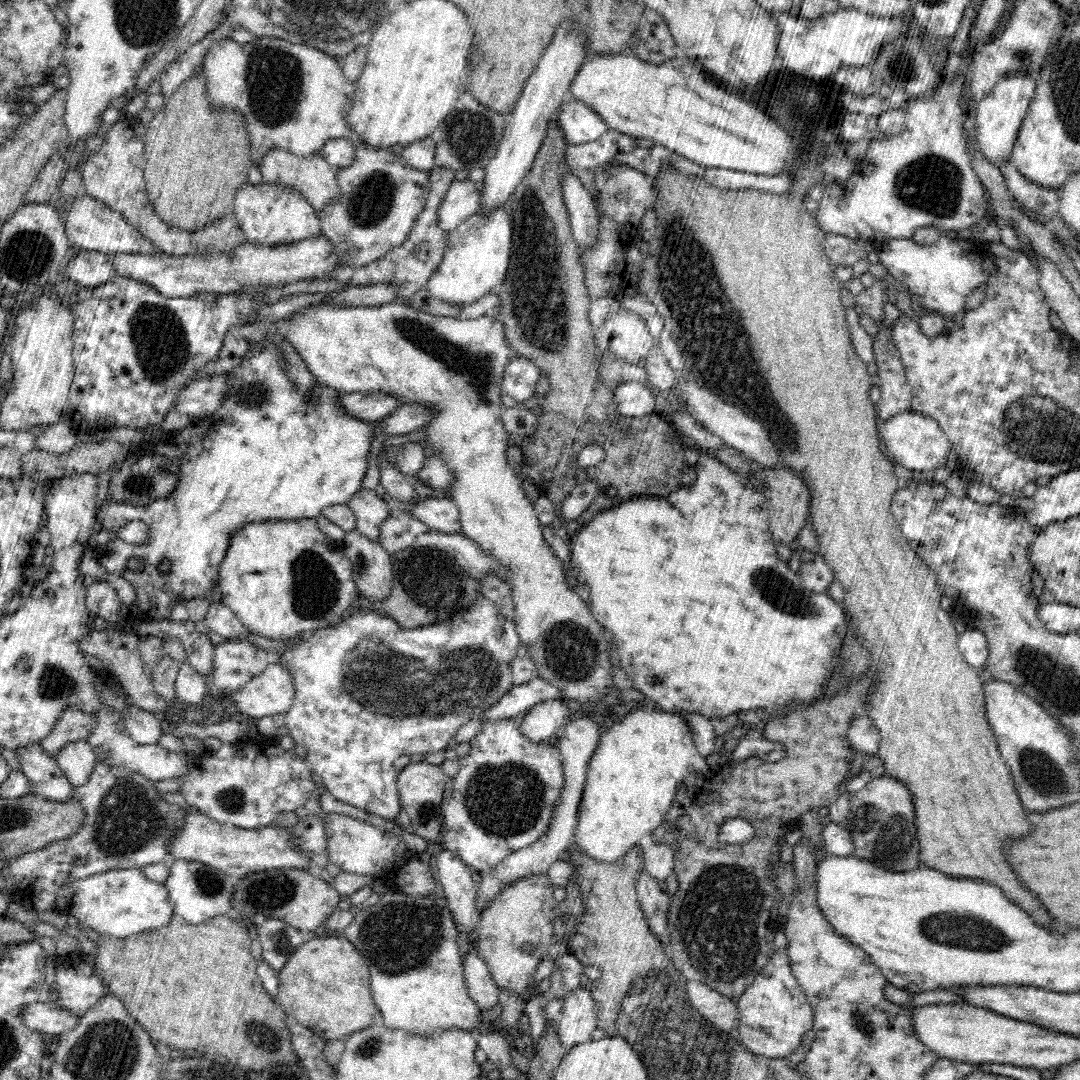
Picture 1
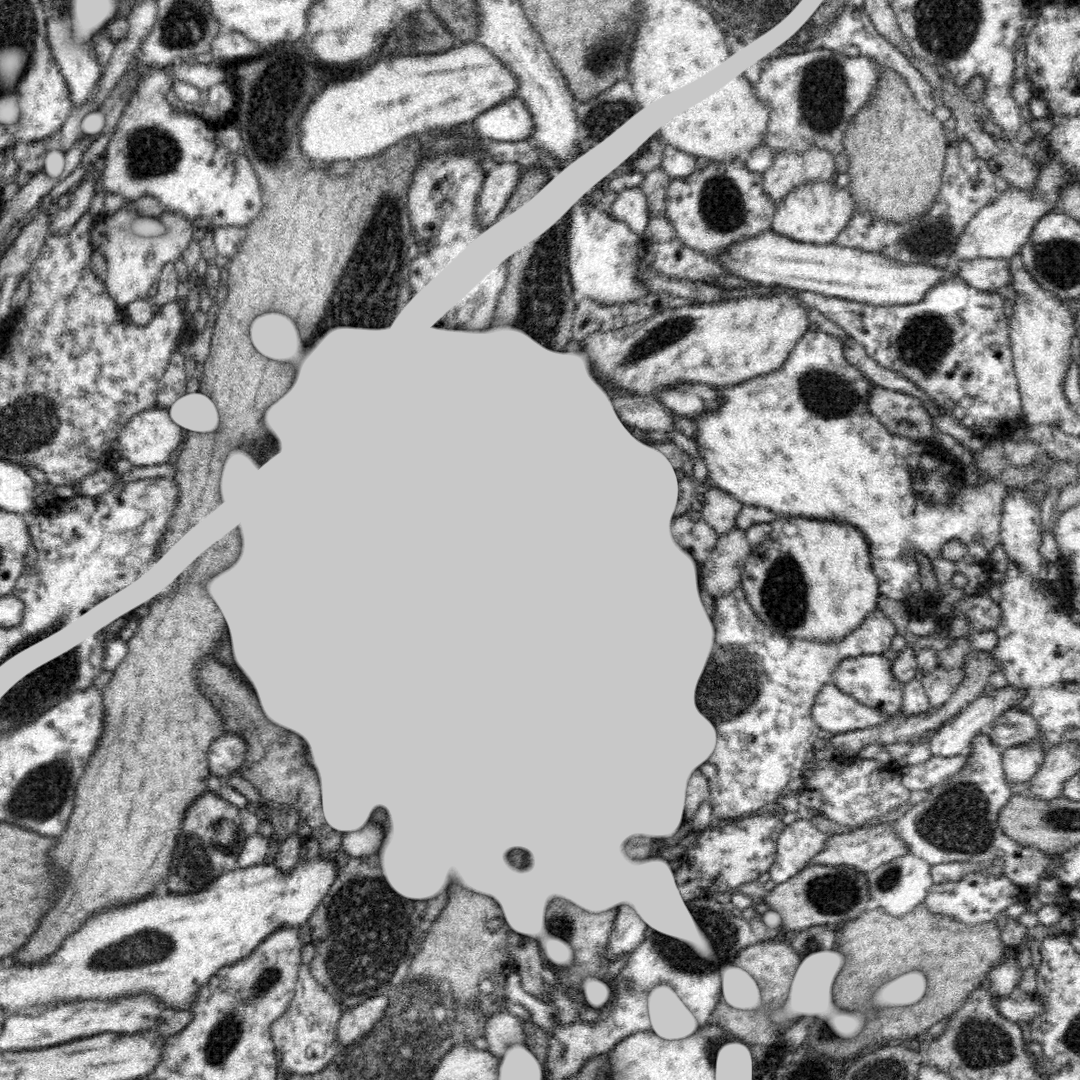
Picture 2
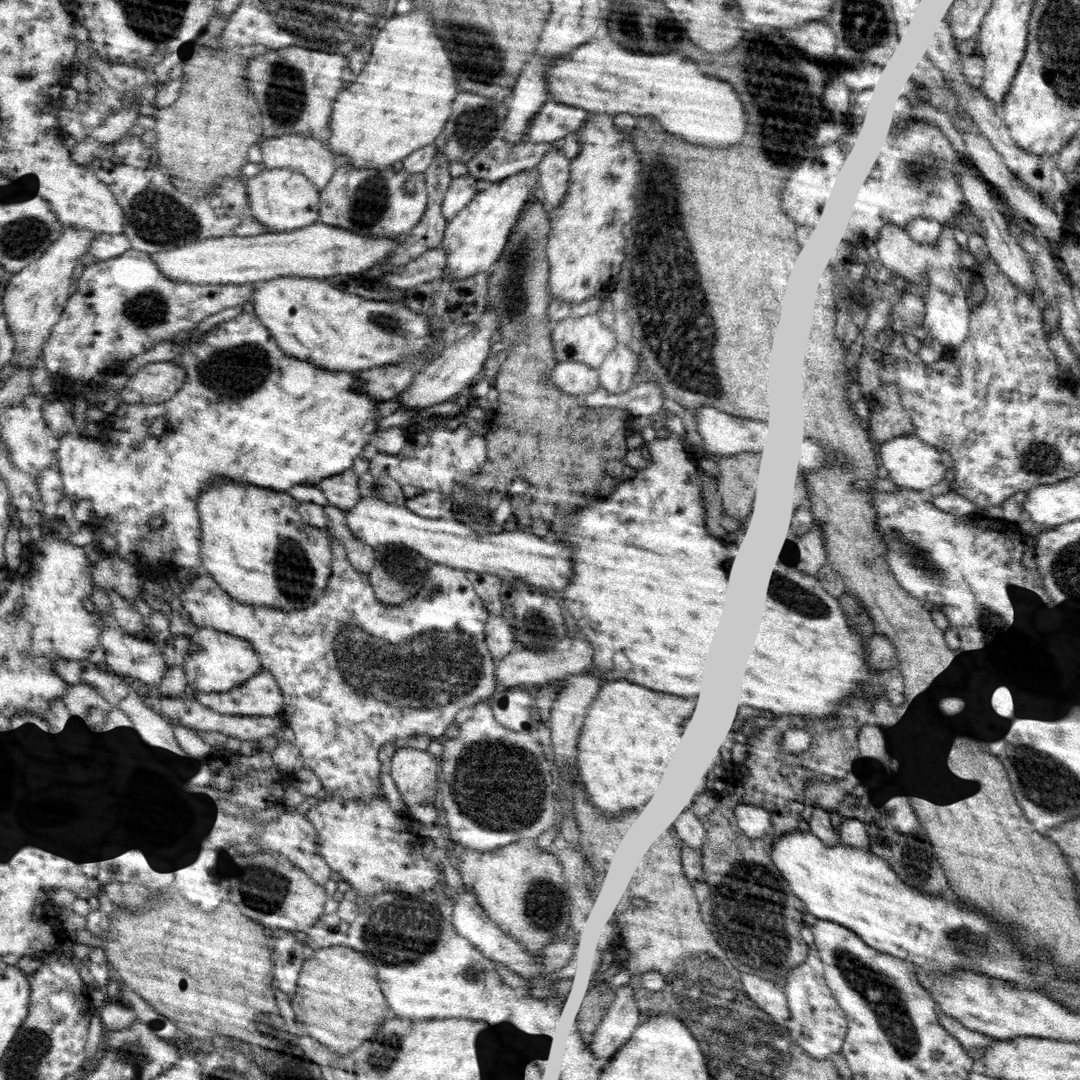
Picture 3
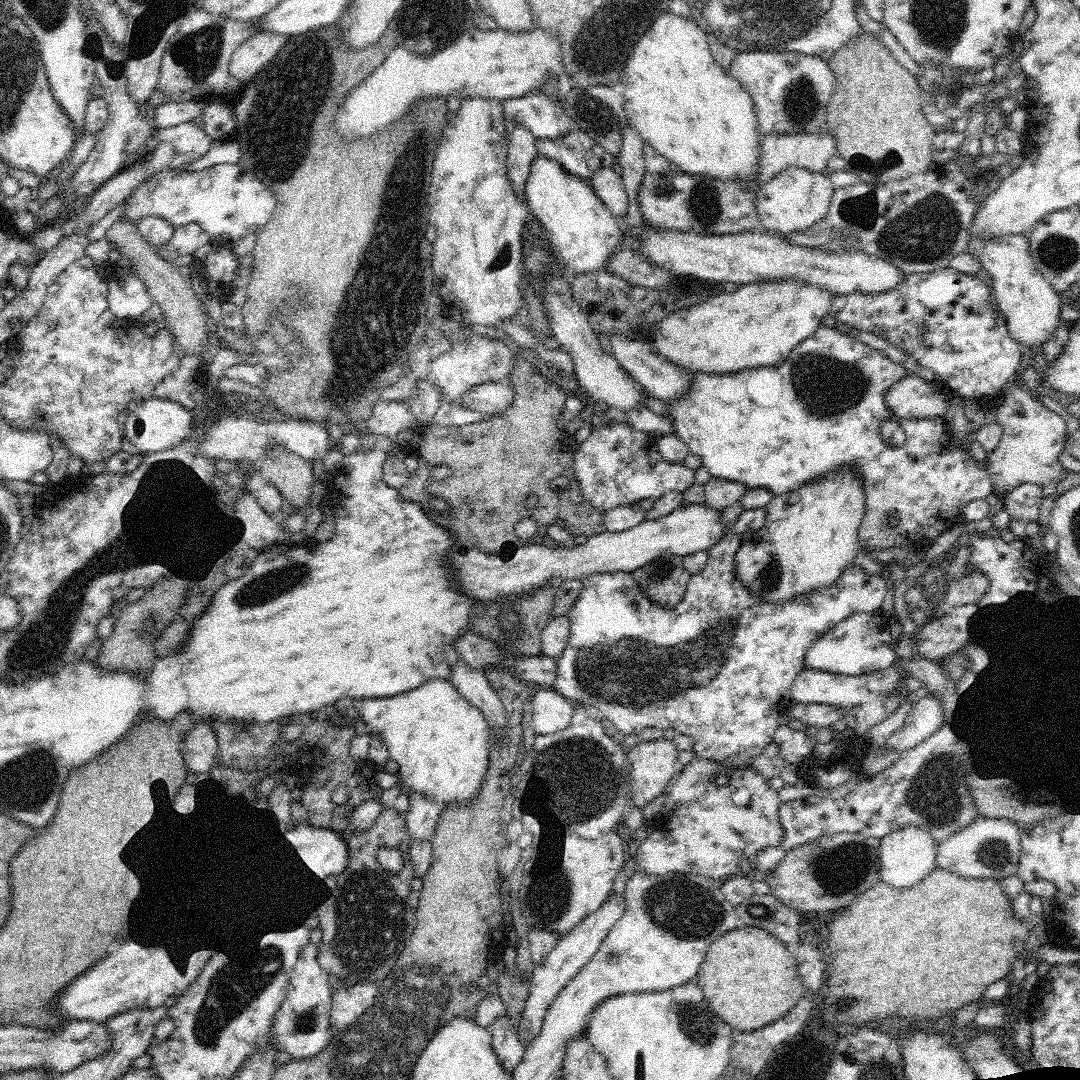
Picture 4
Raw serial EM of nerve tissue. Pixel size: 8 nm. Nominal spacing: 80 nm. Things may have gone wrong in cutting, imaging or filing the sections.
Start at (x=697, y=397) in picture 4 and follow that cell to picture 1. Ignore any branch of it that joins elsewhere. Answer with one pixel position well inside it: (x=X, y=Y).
(x=266, y=456)

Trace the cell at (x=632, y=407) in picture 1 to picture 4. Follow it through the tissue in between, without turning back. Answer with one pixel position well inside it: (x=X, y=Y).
(x=490, y=399)

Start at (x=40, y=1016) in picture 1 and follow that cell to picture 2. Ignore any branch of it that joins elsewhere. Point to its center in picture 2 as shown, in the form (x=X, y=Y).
(x=1021, y=1007)

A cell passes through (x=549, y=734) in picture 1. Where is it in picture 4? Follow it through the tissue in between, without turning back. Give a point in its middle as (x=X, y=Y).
(x=551, y=713)

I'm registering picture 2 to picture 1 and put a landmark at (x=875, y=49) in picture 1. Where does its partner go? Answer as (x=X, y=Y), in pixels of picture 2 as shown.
(x=204, y=18)

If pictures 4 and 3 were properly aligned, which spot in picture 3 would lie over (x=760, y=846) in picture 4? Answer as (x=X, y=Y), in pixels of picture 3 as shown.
(x=322, y=863)

